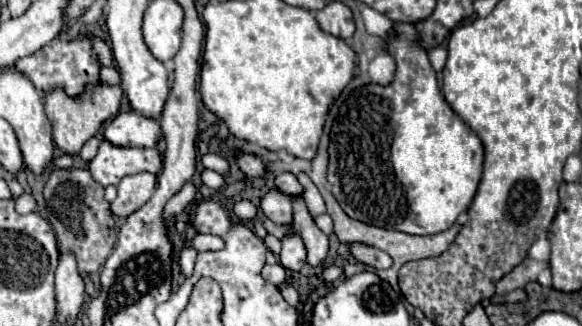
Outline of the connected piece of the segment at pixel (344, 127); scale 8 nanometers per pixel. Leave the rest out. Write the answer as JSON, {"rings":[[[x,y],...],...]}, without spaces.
{"rings":[[[396,23],[394,27],[396,35],[386,43],[386,51],[396,59],[396,77],[386,87],[376,83],[360,87],[342,103],[330,135],[328,181],[348,217],[408,235],[436,235],[450,229],[456,217],[470,207],[482,175],[484,149],[478,135],[440,95],[436,73],[420,47],[414,25]]]}

